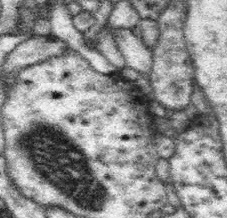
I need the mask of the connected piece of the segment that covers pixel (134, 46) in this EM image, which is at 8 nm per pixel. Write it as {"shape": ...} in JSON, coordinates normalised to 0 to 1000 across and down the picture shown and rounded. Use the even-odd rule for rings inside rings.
{"shape":[[[502,133],[493,142],[559,307],[648,353],[665,335],[674,266],[670,225],[656,225],[604,161],[599,138]]]}

